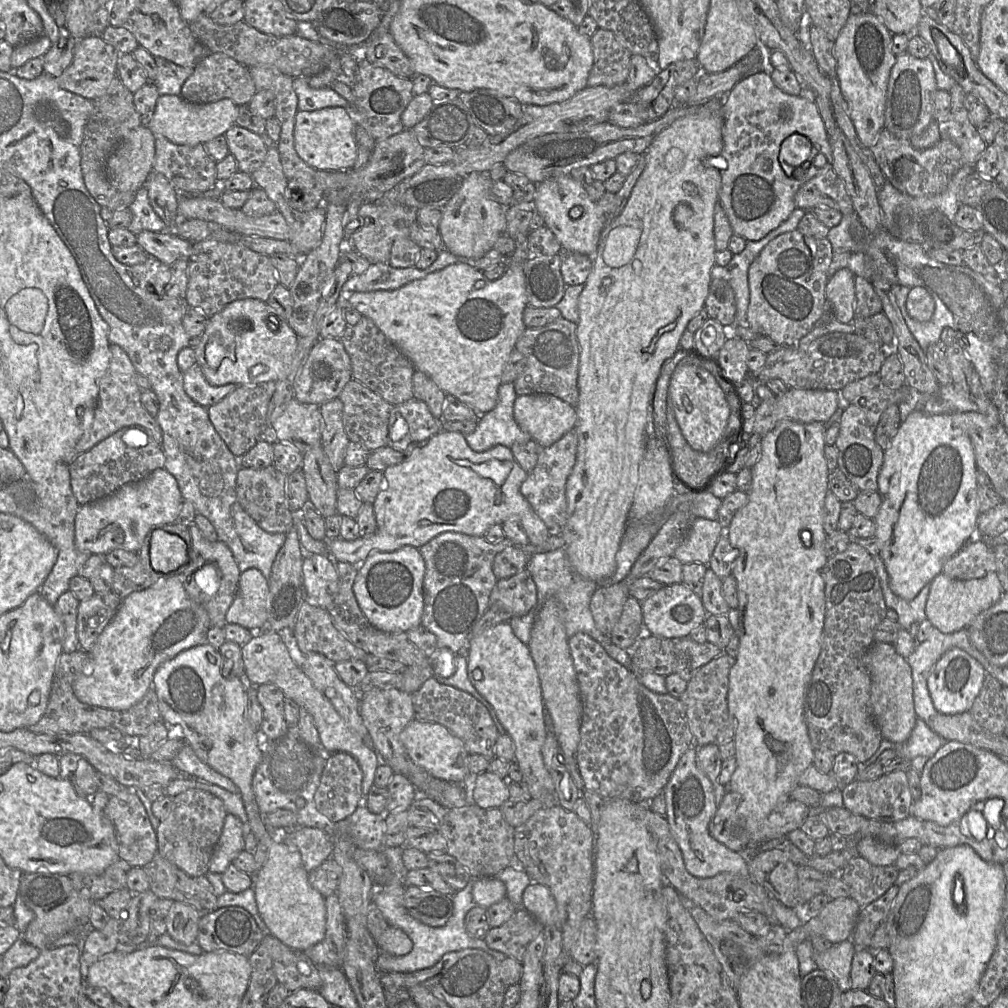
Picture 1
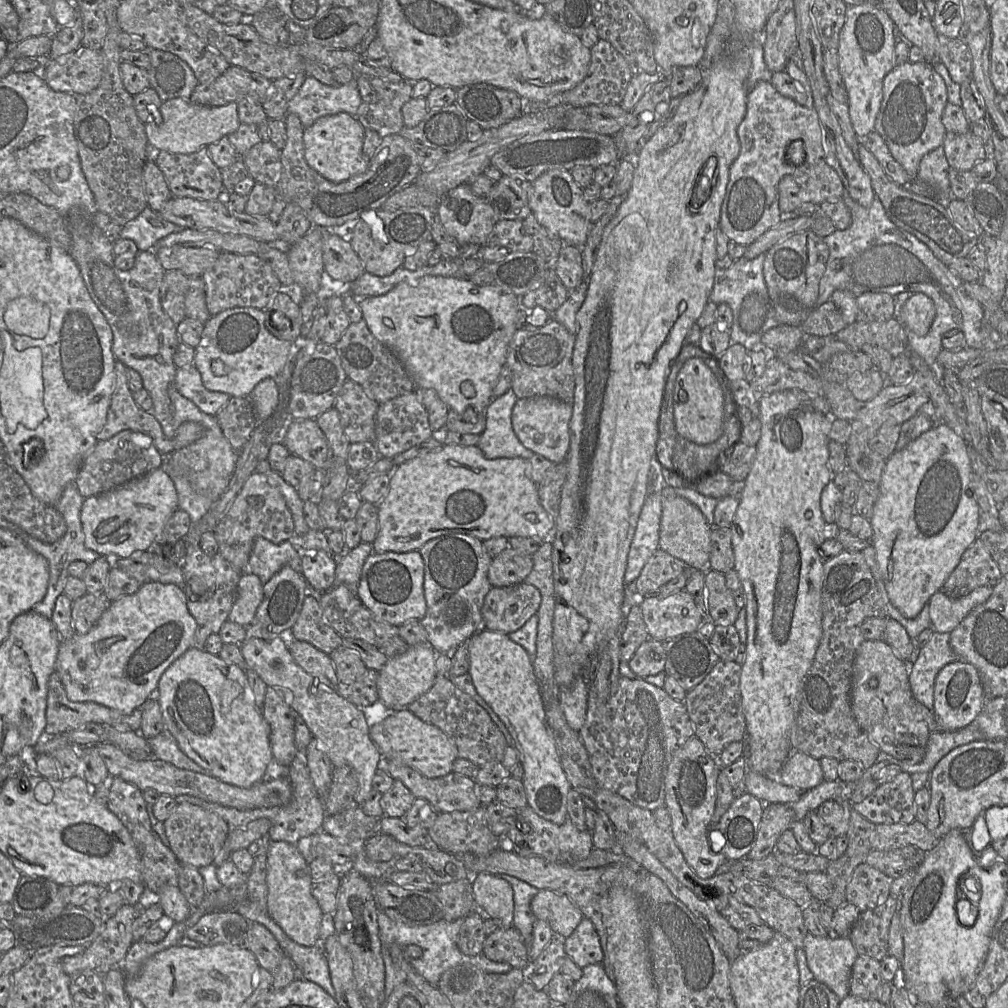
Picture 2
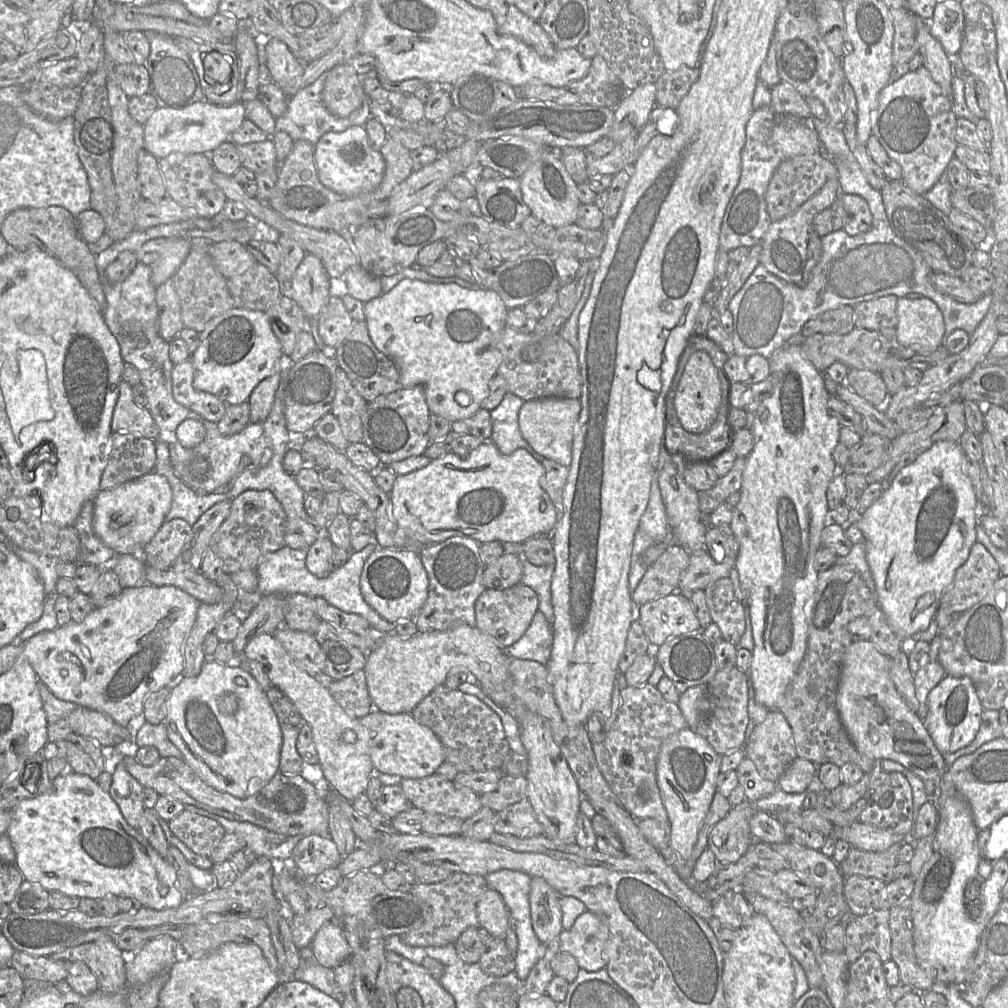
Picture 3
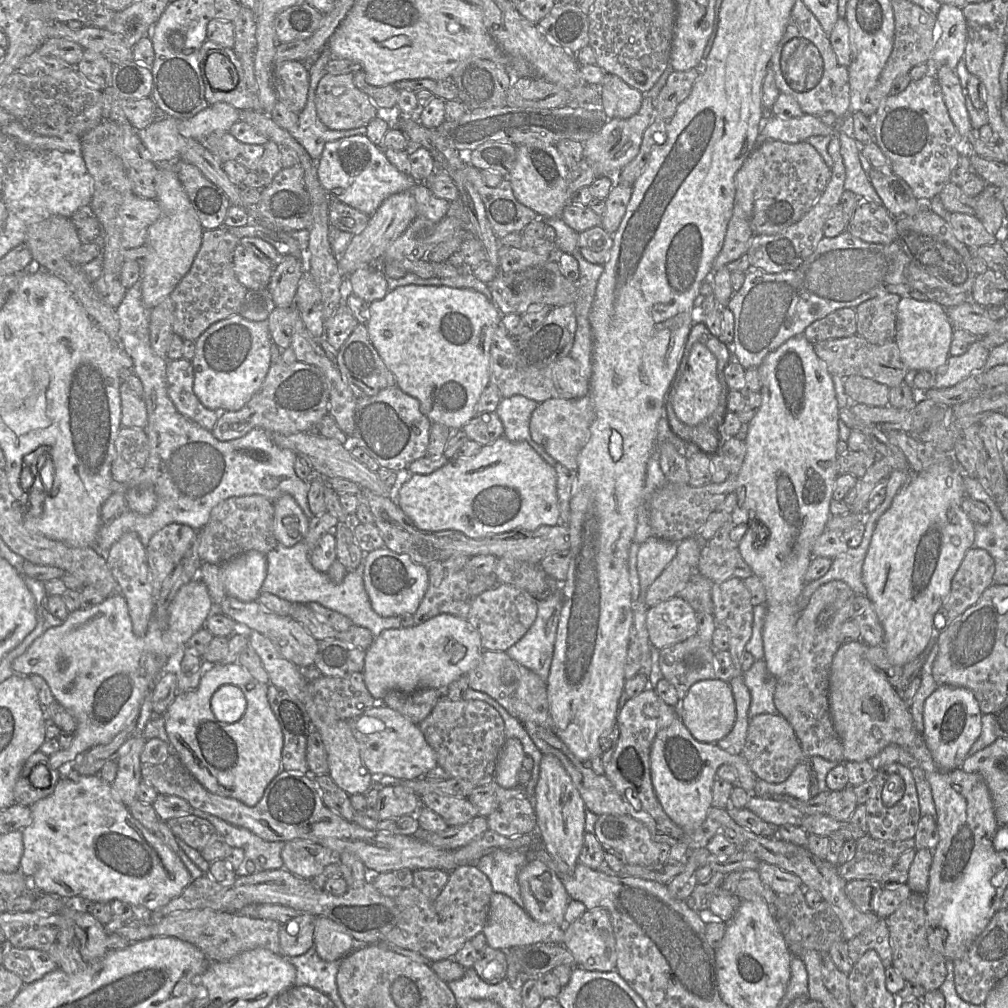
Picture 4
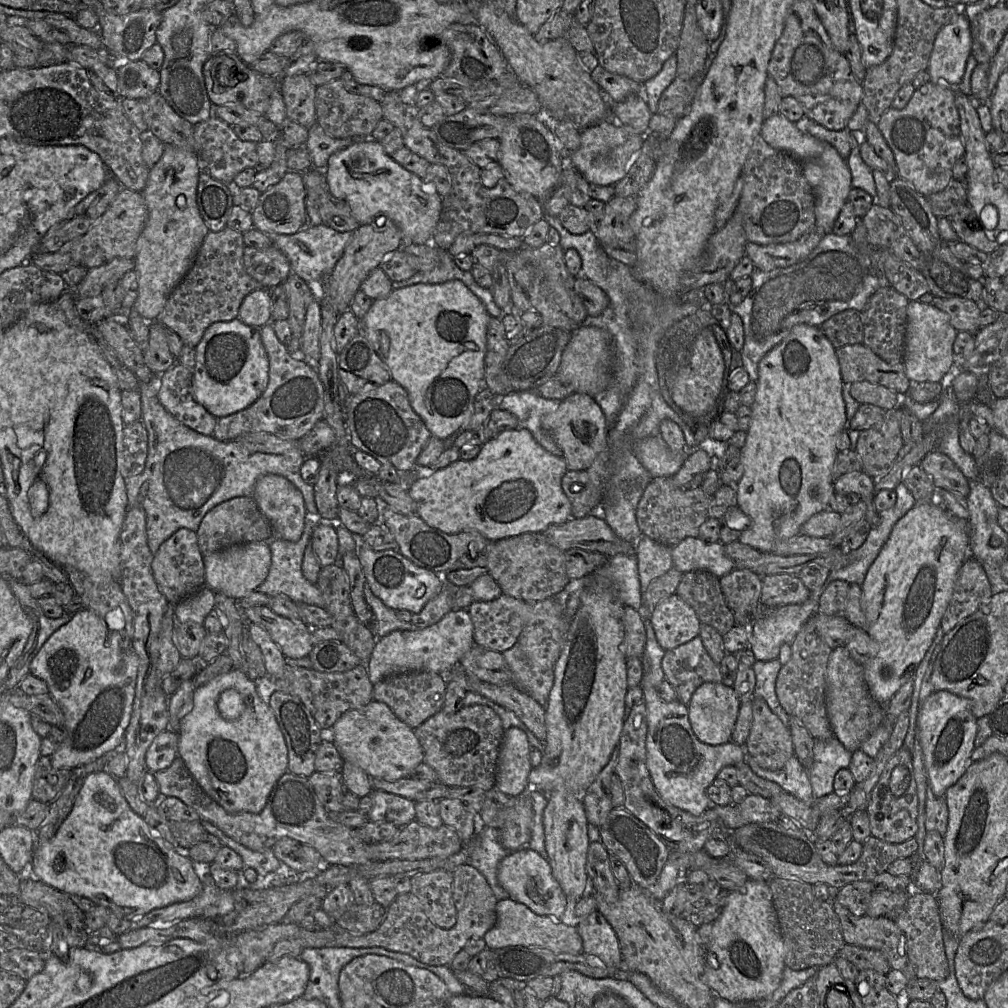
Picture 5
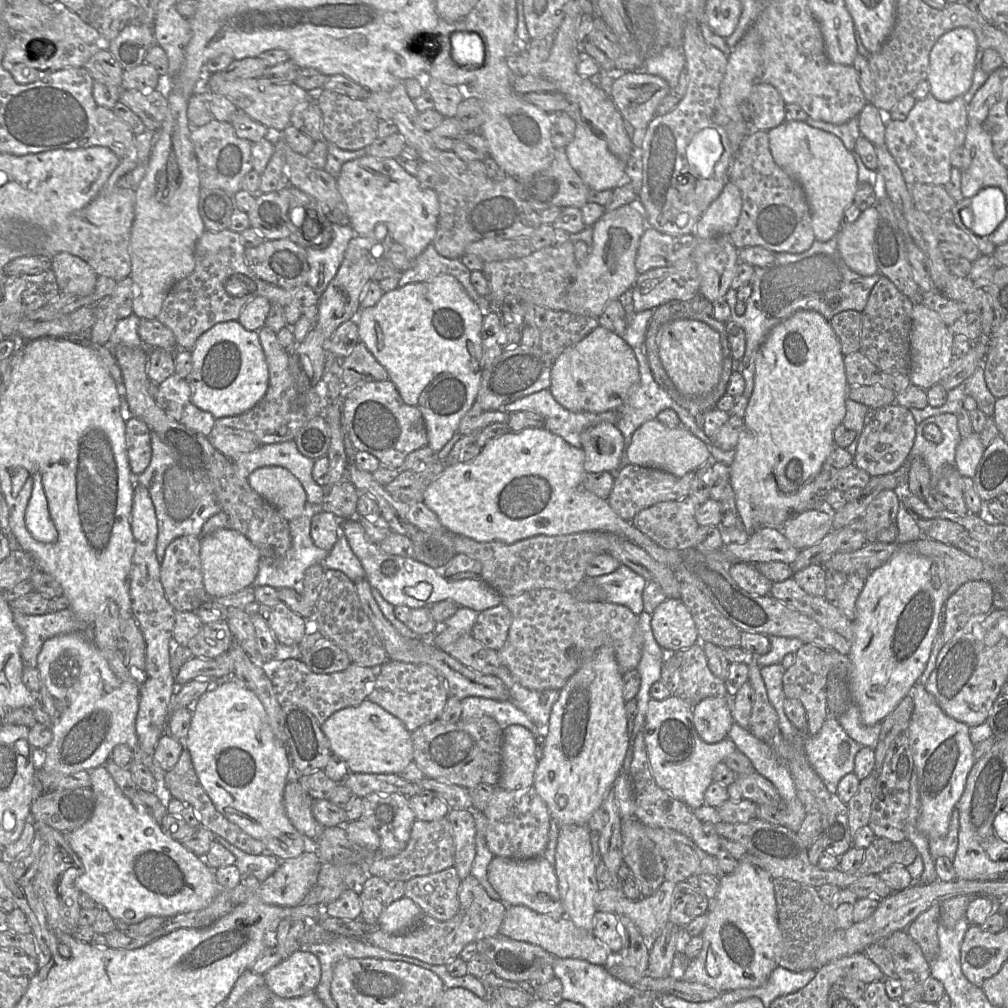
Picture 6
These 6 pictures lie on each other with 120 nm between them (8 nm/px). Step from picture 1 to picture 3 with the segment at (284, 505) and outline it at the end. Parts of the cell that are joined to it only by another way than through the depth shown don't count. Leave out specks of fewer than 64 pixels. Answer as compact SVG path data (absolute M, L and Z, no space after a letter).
M246 490L232 499L230 513L212 536L209 547L222 560L224 572L255 570L264 555L286 546L286 520L281 503L271 491Z

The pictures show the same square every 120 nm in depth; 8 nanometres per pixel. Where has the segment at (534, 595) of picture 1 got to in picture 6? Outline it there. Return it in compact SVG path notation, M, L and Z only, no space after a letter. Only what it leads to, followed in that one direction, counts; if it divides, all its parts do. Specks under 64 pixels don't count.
M500 603L478 612L471 635L485 646L499 651L506 642L511 623L510 610Z

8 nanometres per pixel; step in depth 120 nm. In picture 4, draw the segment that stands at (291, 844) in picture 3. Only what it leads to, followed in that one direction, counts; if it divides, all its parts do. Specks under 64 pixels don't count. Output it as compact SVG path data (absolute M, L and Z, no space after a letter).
M195 808L193 814L208 820L214 826L216 833L223 836L230 847L243 850L245 859L254 863L256 871L283 868L281 851L285 842L263 840L245 828L234 826Z

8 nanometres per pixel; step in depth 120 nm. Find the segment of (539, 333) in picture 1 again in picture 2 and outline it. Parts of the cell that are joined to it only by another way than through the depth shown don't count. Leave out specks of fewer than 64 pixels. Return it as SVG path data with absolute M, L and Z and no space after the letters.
M551 316L544 326L535 330L516 330L509 345L505 366L512 372L512 389L518 399L549 396L573 404L575 378L572 356L575 335Z

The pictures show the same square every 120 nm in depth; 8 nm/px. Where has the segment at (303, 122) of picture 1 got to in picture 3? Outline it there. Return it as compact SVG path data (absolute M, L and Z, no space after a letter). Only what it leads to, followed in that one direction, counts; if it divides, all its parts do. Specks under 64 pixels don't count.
M352 126L343 132L327 132L314 145L317 176L328 189L345 196L357 196L379 186L385 172L385 160L369 145L364 126Z

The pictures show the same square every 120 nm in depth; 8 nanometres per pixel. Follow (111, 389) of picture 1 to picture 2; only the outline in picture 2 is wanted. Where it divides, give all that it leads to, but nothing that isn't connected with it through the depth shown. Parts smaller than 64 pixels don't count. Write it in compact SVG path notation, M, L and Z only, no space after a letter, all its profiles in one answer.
M116 360L114 366L114 390L107 412L106 422L97 434L97 440L112 438L123 430L140 432L152 438L152 444L162 454L174 452L172 440L169 440L160 423L149 411L141 409L133 399L128 387L127 366Z

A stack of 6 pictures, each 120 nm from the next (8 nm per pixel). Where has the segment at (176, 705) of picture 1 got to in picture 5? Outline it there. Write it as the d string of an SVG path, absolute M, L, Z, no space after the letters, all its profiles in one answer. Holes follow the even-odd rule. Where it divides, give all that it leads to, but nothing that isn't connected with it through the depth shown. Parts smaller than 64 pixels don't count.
M232 669L231 671L220 674L207 682L204 685L201 685L193 691L193 709L182 717L179 724L178 730L178 757L180 757L187 767L190 774L199 784L199 786L203 789L203 791L210 796L214 801L216 801L221 807L223 807L229 813L240 813L240 812L249 812L249 813L260 813L266 803L271 790L273 789L276 782L280 779L280 777L288 771L288 749L286 745L285 738L283 733L278 725L276 717L272 711L272 709L268 705L268 701L264 700L257 691L257 685L254 679L250 678L247 673L239 669ZM234 689L238 691L245 702L245 710L243 713L235 720L225 720L218 712L217 709L217 701L220 694L227 690Z

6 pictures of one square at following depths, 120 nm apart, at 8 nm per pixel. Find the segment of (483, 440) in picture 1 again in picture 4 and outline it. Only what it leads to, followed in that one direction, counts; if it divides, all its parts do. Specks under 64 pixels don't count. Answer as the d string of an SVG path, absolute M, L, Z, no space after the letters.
M522 395L503 397L496 408L504 427L503 436L512 442L526 441L551 466L560 464L531 438L529 421L538 404Z

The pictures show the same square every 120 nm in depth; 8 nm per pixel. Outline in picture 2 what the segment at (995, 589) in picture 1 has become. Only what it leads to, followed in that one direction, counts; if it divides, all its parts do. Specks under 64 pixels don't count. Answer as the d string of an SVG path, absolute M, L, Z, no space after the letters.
M992 586L978 587L959 598L951 598L941 590L935 592L928 601L931 630L951 633L969 612L984 603L992 592Z

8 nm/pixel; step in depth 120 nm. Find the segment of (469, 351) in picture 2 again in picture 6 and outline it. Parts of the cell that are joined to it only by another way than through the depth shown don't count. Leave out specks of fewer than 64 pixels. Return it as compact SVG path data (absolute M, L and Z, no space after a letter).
M451 275L397 287L384 293L373 307L361 309L356 317L360 341L386 369L402 400L421 411L426 423L428 446L436 453L458 432L462 417L476 402L483 372L483 318L484 312Z

